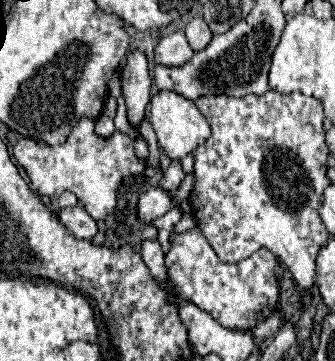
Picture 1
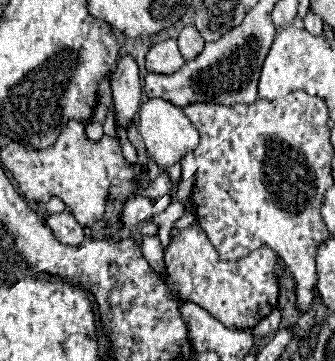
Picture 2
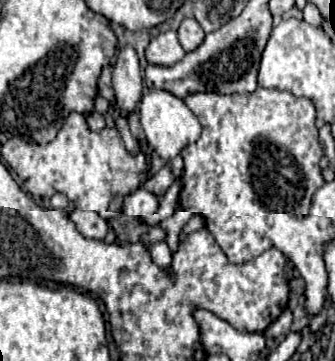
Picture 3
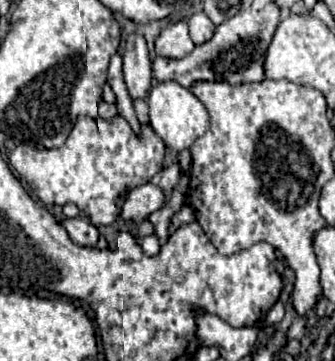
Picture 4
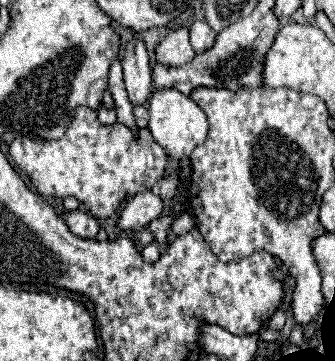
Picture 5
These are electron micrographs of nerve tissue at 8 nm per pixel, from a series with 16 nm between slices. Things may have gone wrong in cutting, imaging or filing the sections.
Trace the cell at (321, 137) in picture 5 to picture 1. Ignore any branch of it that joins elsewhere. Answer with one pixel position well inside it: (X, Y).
(258, 182)

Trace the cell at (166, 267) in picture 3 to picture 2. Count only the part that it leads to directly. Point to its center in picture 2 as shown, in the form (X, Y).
(154, 252)

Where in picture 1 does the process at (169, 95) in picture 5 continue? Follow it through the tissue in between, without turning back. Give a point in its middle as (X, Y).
(180, 128)

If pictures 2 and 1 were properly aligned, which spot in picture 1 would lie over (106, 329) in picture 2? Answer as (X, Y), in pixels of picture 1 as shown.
(107, 335)

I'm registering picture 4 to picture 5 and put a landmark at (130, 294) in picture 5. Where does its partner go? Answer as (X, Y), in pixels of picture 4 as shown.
(130, 286)

